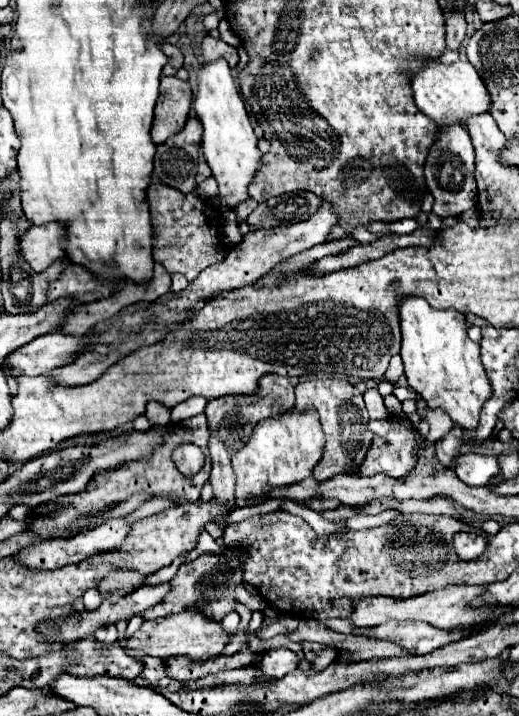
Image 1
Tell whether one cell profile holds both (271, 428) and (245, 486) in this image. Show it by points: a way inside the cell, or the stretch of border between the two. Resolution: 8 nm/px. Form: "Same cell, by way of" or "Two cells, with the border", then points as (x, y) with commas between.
Same cell, by way of (248, 483)

